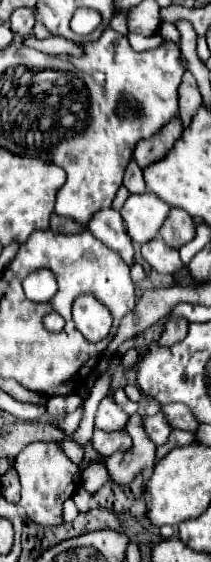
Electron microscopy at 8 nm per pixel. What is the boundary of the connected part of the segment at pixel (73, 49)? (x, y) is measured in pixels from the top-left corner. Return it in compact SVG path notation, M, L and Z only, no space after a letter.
M32 35L32 37L24 39L24 45L32 47L32 49L38 49L38 51L42 51L46 55L72 55L72 57L80 57L84 53L84 49L78 43L74 43L70 39L64 39L64 37L48 37L48 39L38 41Z

